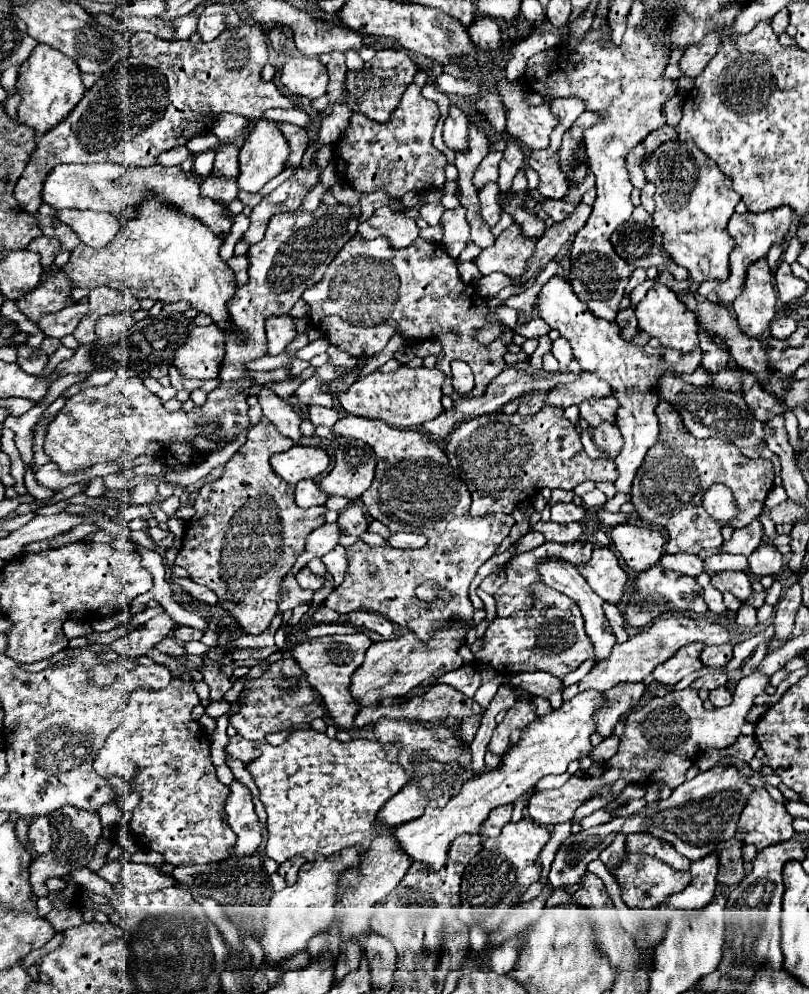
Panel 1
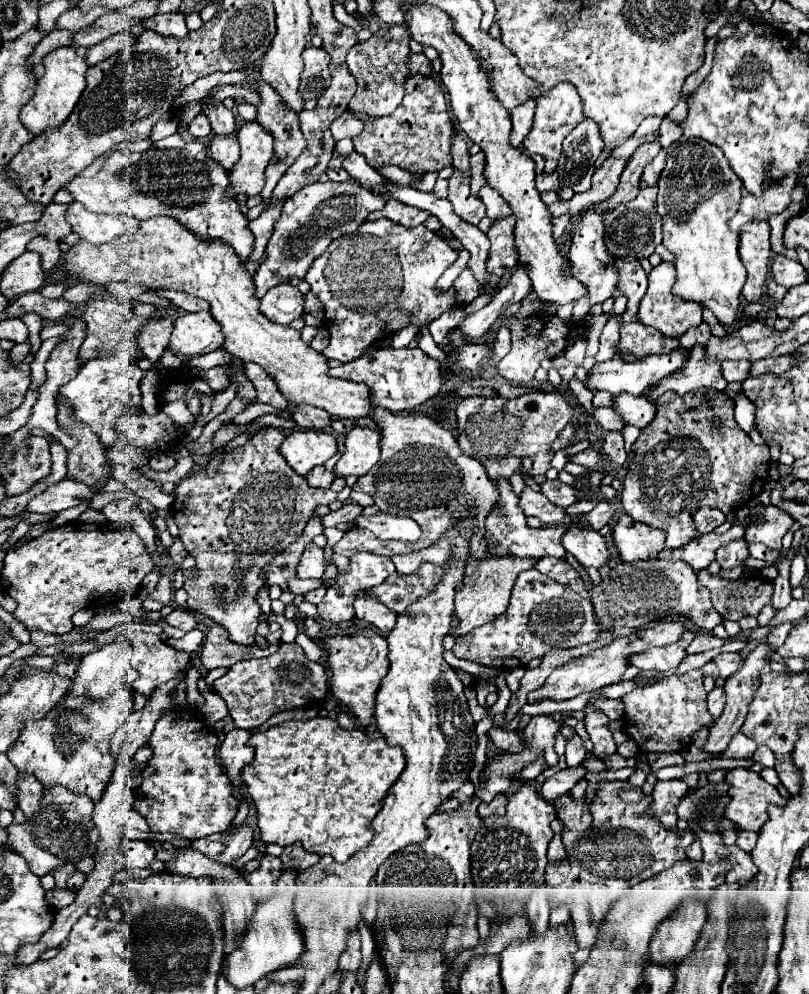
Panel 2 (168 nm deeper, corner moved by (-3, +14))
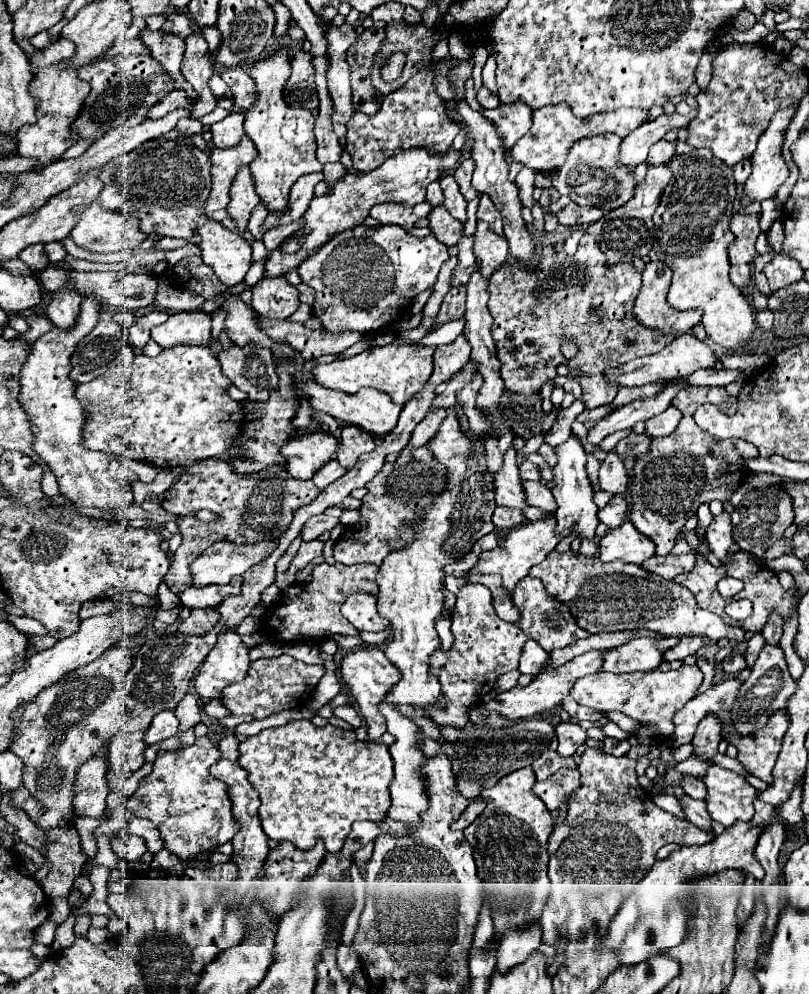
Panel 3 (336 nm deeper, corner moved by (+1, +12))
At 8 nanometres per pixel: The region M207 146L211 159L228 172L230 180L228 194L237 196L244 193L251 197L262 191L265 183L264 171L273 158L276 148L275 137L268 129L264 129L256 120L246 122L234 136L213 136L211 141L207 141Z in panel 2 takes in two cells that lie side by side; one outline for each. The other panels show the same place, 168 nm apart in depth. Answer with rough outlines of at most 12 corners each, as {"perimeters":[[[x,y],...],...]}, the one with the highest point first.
{"perimeters":[[[256,120],[235,135],[228,194],[258,195],[275,137]],[[237,136],[207,141],[211,159],[232,172],[240,157]]]}

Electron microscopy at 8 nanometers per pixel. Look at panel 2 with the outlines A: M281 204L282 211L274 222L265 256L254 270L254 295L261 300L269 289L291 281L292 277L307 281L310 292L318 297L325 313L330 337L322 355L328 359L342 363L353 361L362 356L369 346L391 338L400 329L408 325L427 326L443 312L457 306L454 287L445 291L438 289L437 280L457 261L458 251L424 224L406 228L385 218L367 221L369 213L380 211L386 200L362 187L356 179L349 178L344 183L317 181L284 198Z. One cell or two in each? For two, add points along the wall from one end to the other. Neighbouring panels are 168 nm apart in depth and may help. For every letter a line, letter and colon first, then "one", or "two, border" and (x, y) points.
A: two, border (366, 220), (355, 231), (338, 236), (310, 265), (303, 277), (304, 279)

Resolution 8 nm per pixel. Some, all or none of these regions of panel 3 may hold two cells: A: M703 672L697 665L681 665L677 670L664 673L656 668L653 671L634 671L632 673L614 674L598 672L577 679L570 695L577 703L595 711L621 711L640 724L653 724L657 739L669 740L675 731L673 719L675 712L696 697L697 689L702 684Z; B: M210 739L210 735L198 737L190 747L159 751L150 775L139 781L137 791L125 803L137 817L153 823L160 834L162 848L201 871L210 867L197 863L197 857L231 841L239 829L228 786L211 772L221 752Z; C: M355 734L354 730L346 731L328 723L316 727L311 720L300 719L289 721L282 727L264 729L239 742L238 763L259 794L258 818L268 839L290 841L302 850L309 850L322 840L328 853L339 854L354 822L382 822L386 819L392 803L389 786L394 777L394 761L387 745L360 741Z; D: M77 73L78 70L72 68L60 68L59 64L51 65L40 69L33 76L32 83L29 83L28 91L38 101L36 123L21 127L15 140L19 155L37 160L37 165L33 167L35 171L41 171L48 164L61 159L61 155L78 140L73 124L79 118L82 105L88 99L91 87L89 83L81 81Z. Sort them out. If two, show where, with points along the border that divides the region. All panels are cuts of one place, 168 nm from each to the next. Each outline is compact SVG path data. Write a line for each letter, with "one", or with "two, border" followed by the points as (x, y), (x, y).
A: one
B: one
C: one
D: one

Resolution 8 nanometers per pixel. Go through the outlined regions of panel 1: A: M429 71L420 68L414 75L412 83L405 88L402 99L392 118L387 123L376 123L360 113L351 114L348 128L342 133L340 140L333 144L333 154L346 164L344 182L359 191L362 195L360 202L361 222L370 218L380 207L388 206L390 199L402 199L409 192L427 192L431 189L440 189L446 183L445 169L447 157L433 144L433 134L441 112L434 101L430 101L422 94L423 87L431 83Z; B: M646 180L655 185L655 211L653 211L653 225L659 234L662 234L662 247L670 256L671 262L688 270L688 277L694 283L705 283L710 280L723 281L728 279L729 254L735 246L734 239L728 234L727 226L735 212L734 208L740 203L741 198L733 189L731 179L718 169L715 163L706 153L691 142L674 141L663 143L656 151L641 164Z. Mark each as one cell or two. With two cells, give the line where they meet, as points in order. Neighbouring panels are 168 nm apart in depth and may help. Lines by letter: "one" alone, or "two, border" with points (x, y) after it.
A: two, border (362, 194), (382, 189), (392, 197)
B: one

